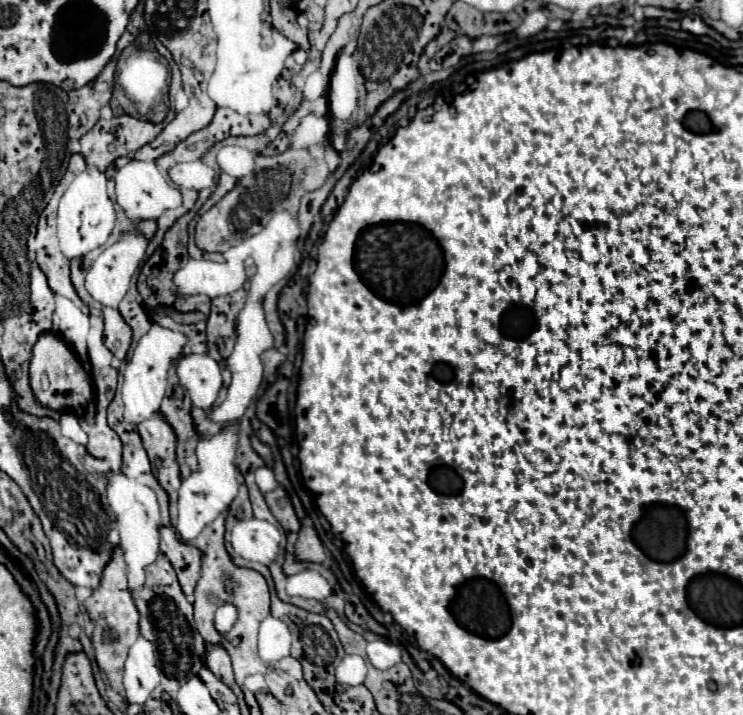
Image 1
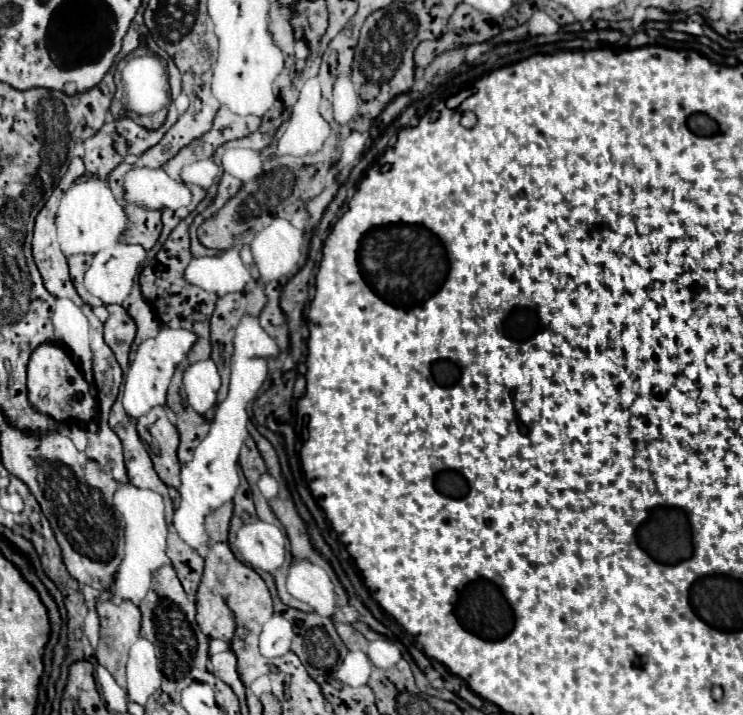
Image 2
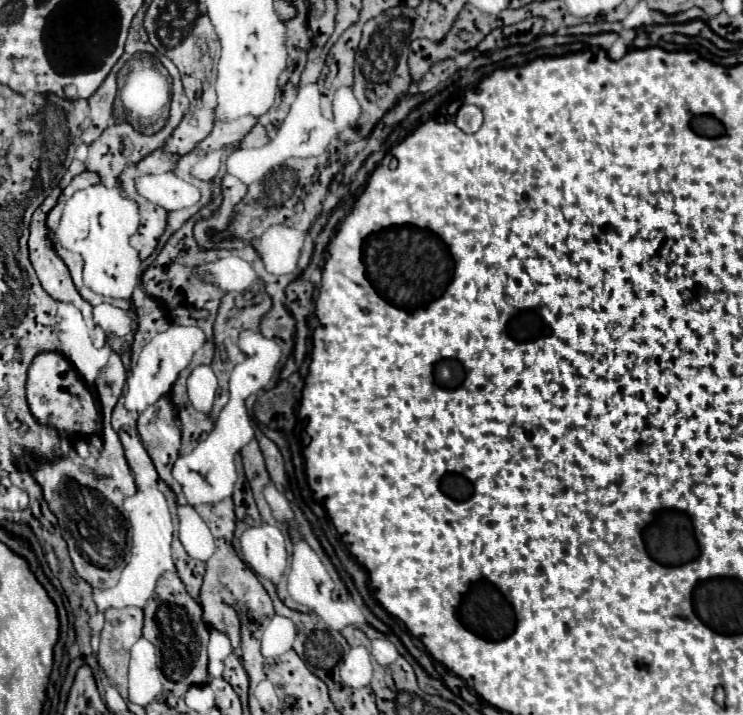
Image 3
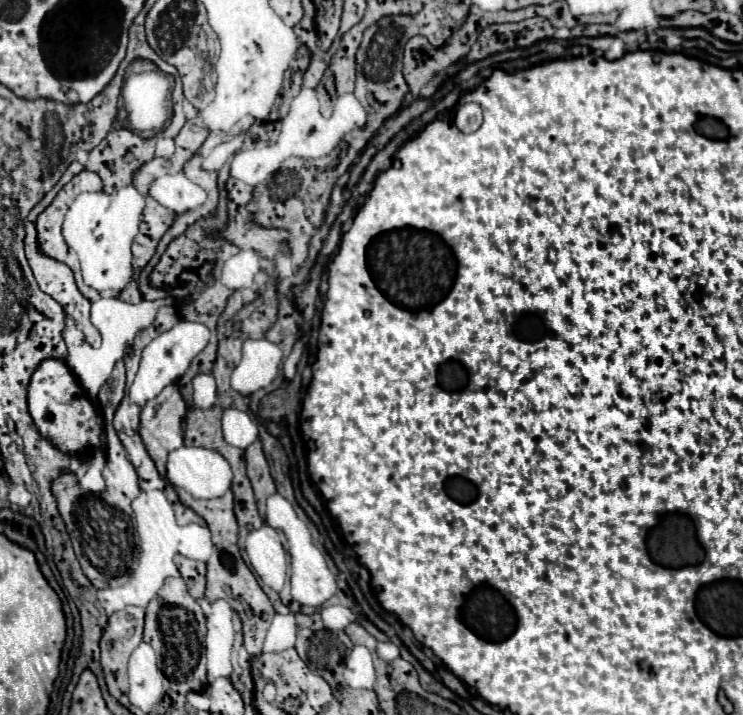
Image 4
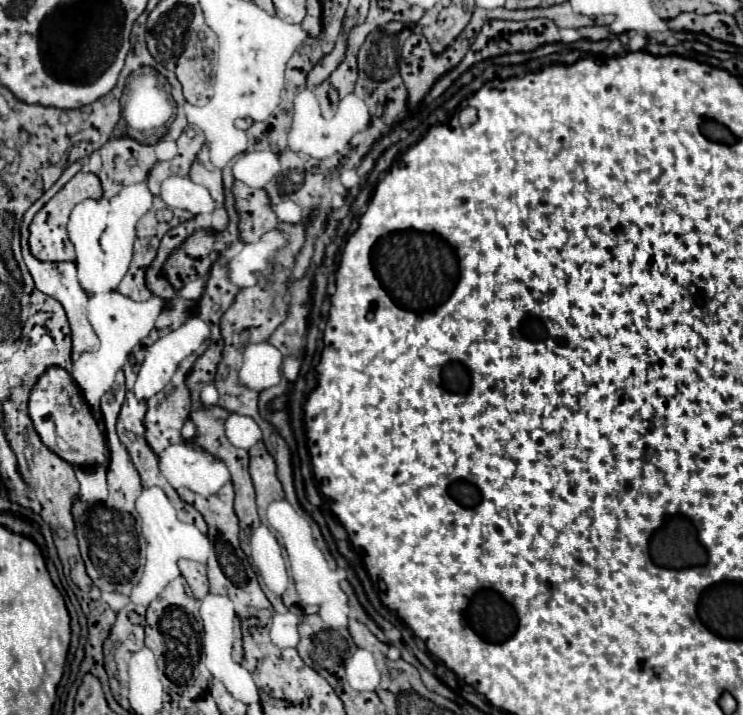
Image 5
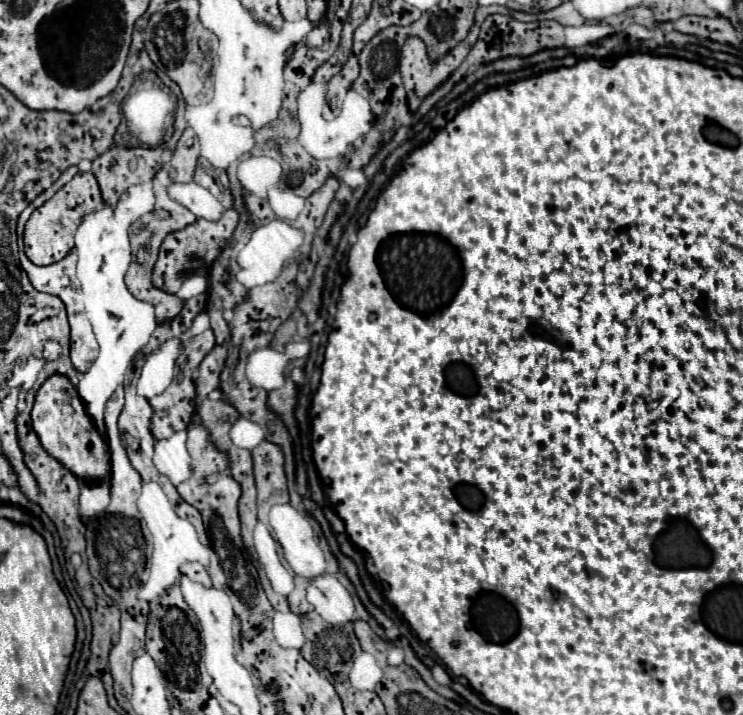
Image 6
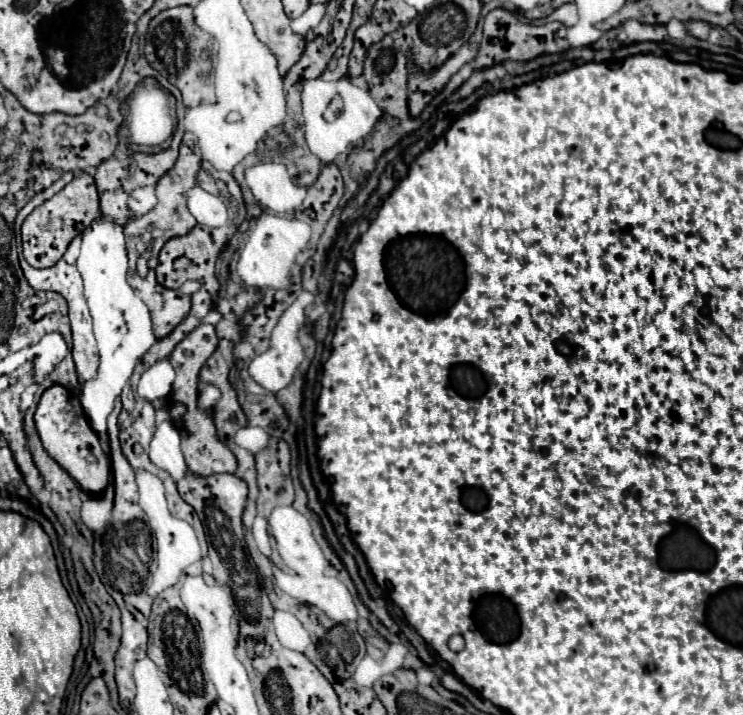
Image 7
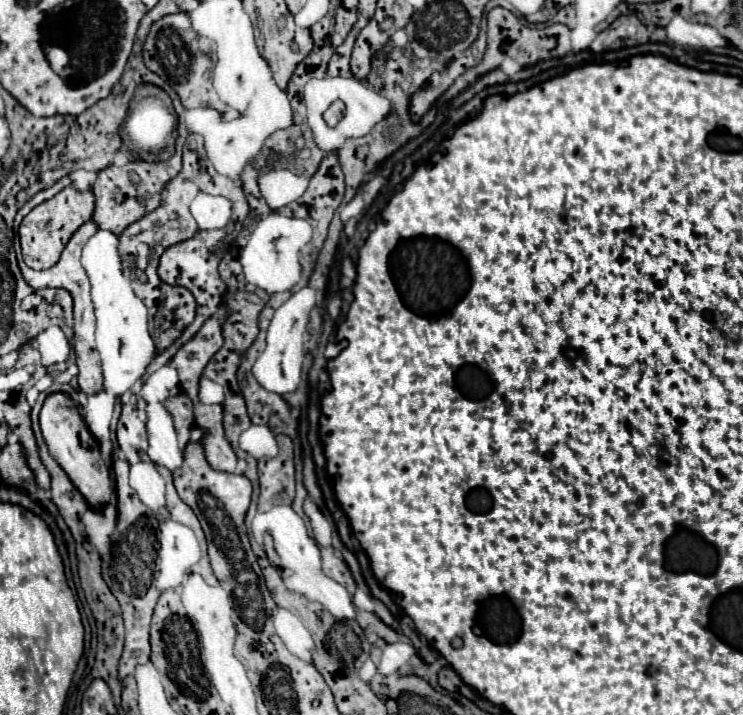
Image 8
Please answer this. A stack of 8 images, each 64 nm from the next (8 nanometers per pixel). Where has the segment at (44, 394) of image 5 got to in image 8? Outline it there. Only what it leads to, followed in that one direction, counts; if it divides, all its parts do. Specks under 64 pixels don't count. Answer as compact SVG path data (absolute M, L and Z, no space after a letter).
M64 392L48 394L42 404L38 420L40 420L40 430L44 436L44 442L52 454L52 458L62 466L62 470L68 474L68 478L74 482L74 486L82 492L82 496L88 500L88 504L94 508L108 504L110 496L112 496L110 474L102 460L98 440L88 430L78 404Z

